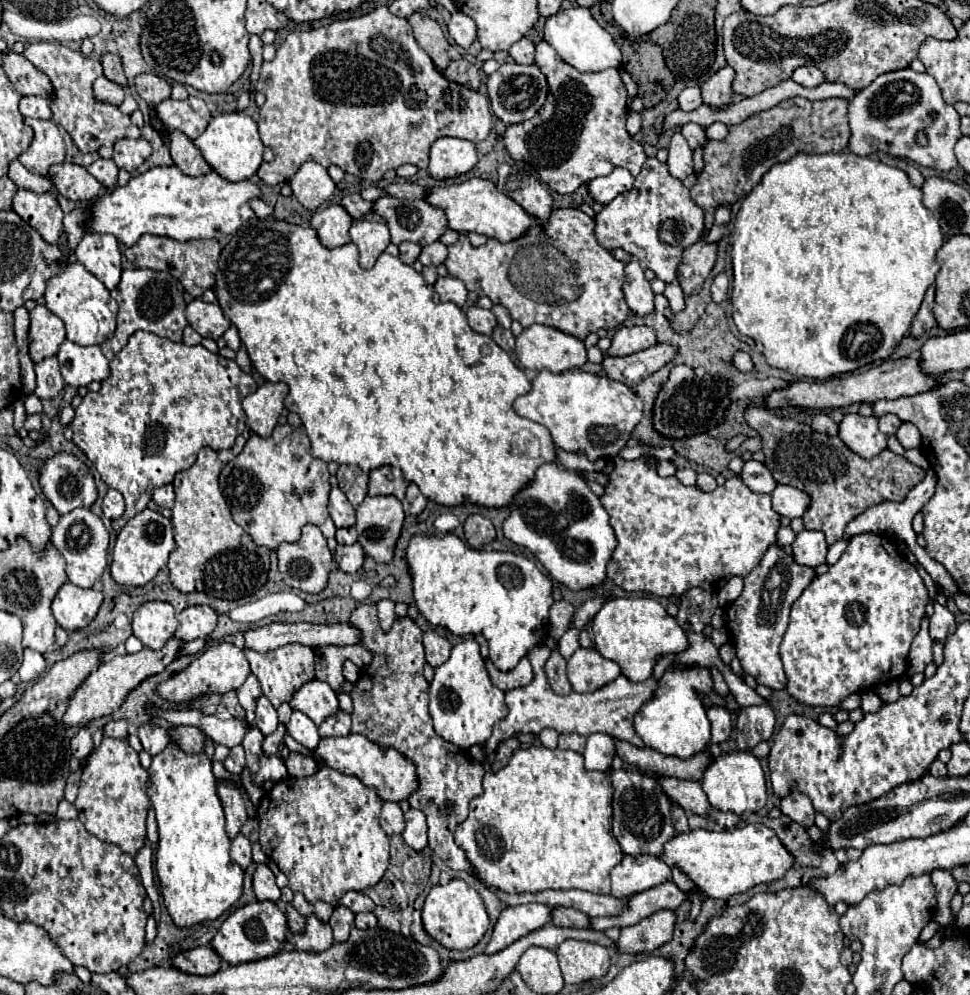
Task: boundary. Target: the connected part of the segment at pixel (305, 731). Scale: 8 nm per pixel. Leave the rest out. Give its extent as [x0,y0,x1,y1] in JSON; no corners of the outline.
[287,711,319,749]

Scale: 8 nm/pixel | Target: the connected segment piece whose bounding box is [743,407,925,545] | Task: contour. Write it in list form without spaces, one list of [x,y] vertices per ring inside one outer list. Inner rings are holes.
[[[747,407],[743,415],[749,427],[761,435],[765,465],[773,473],[773,479],[781,485],[803,489],[811,495],[811,505],[803,515],[805,529],[823,531],[827,545],[833,545],[843,537],[845,525],[853,521],[853,517],[885,501],[903,501],[909,489],[925,477],[921,467],[889,449],[883,449],[873,459],[863,459],[855,455],[839,437],[815,433],[809,425],[779,419],[761,407]]]

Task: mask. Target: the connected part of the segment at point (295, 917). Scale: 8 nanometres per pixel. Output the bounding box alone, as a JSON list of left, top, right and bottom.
[287,907,305,933]

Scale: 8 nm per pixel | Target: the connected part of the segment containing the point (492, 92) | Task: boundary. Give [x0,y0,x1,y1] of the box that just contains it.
[487,61,547,125]

